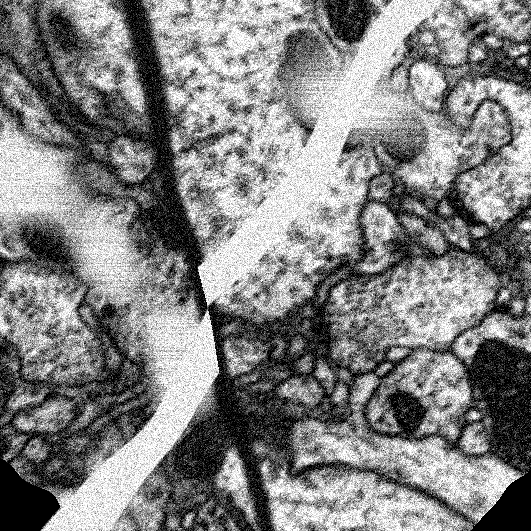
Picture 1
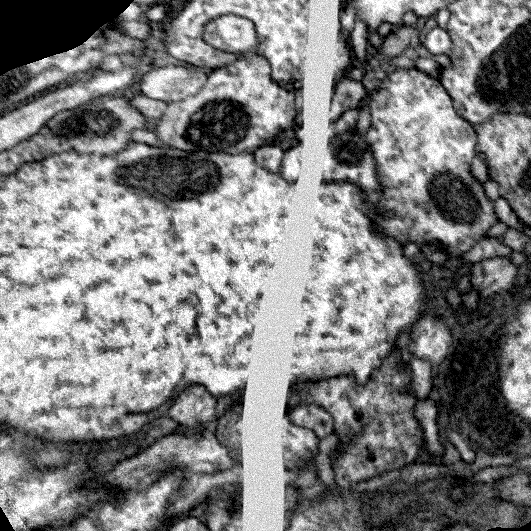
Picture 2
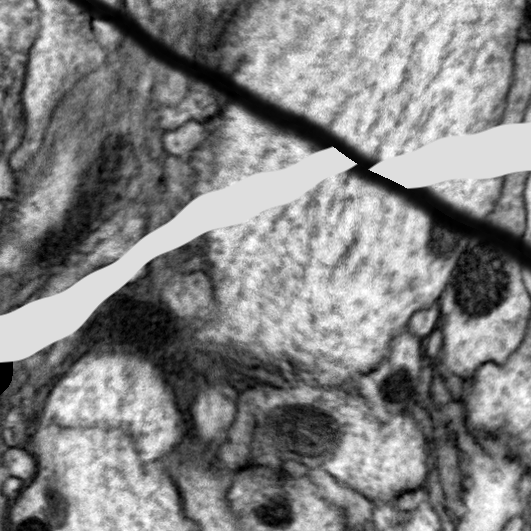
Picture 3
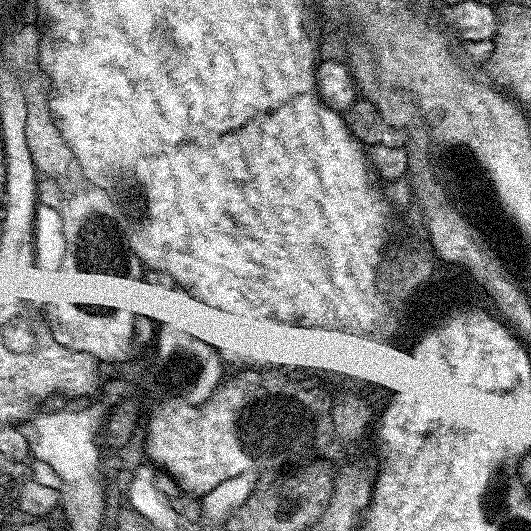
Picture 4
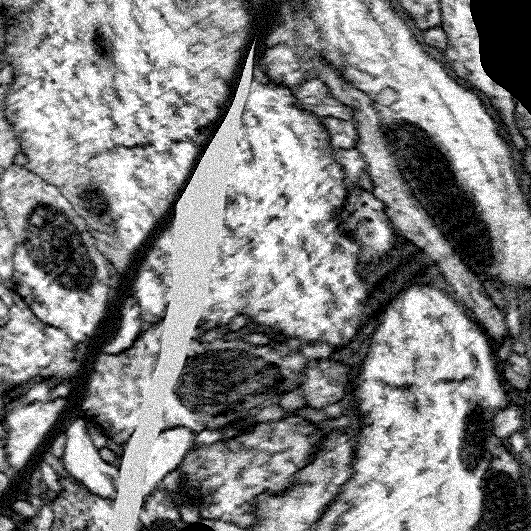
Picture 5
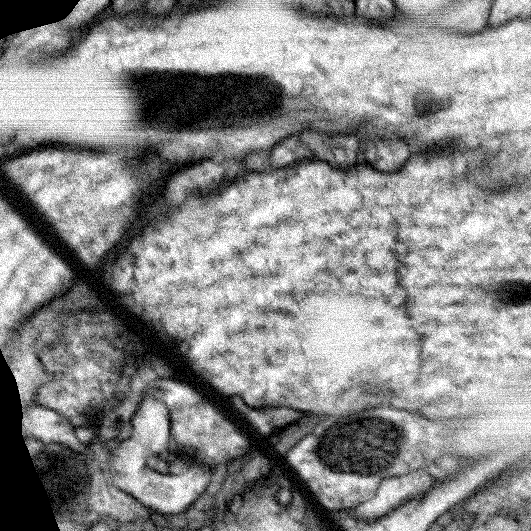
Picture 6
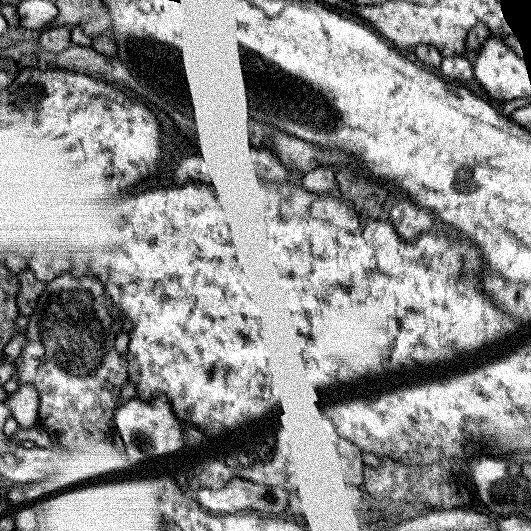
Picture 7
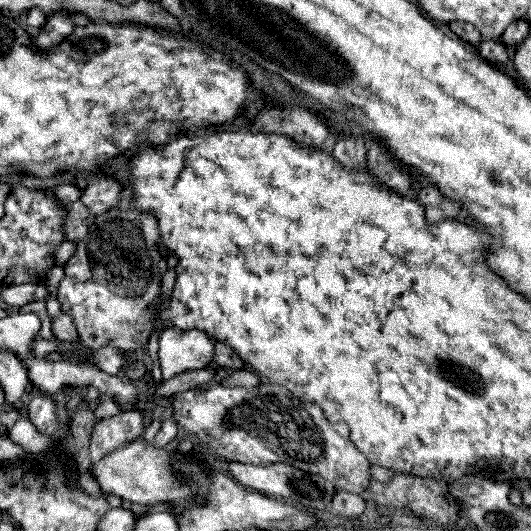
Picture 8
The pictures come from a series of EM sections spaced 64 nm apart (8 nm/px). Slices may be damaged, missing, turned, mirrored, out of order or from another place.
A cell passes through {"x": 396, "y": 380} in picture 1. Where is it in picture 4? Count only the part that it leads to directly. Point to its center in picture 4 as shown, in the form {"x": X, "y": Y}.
{"x": 273, "y": 518}

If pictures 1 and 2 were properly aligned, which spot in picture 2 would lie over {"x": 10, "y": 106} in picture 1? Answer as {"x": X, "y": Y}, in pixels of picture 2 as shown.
{"x": 115, "y": 494}

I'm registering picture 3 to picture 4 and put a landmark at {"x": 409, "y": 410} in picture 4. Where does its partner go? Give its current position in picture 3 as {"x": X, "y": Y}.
{"x": 153, "y": 408}

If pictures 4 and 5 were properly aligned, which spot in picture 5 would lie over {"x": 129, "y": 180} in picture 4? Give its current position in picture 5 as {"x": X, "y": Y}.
{"x": 83, "y": 176}

